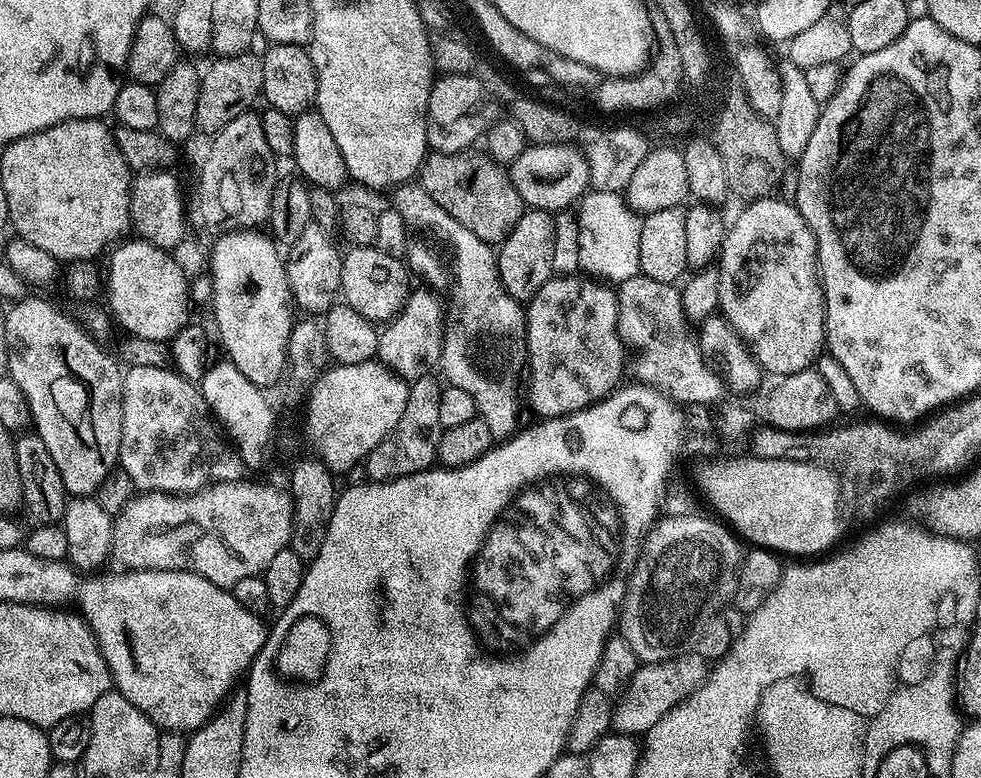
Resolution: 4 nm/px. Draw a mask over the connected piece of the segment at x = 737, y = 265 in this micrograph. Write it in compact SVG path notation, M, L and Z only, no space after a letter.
M775 198L755 199L747 205L748 209L737 218L733 224L725 231L723 247L718 255L718 265L721 272L721 282L719 283L718 298L720 299L719 311L734 326L734 330L739 332L744 343L752 349L752 356L760 364L765 373L773 372L773 377L779 378L789 376L795 372L801 372L813 367L816 357L821 355L825 347L824 342L824 292L820 289L820 274L816 263L816 239L810 230L808 223L802 218L802 214L796 209L795 203L784 200L774 200Z

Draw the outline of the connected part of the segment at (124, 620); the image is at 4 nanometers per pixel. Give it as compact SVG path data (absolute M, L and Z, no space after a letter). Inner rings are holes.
M124 570L121 576L108 576L105 580L92 576L84 578L84 581L76 588L76 600L80 603L79 613L92 627L92 633L100 647L100 653L106 658L106 666L112 675L115 691L122 693L127 700L134 702L142 714L151 718L157 729L181 734L191 734L206 723L216 712L216 709L224 703L226 697L237 687L236 679L243 677L256 661L256 655L262 650L262 646L268 637L268 628L261 617L250 614L246 606L242 606L236 597L232 596L227 588L220 588L214 582L202 578L193 572L171 572L170 570Z

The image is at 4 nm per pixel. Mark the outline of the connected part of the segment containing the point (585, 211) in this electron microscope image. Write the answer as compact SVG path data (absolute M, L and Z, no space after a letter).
M588 190L578 201L576 221L578 258L585 273L606 282L619 282L641 275L638 242L642 238L642 216L632 209L621 193Z

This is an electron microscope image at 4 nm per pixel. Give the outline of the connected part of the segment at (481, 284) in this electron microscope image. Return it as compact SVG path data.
M419 182L399 185L394 195L394 207L408 226L407 267L426 279L423 281L433 289L445 288L451 315L456 315L456 320L449 319L445 325L439 362L439 367L444 368L443 379L474 398L476 415L490 426L492 437L507 438L517 431L516 415L520 412L516 392L507 384L508 355L512 352L512 339L519 328L521 331L526 318L521 305L505 292L500 282L497 253L493 245L470 234L462 222L454 222Z

